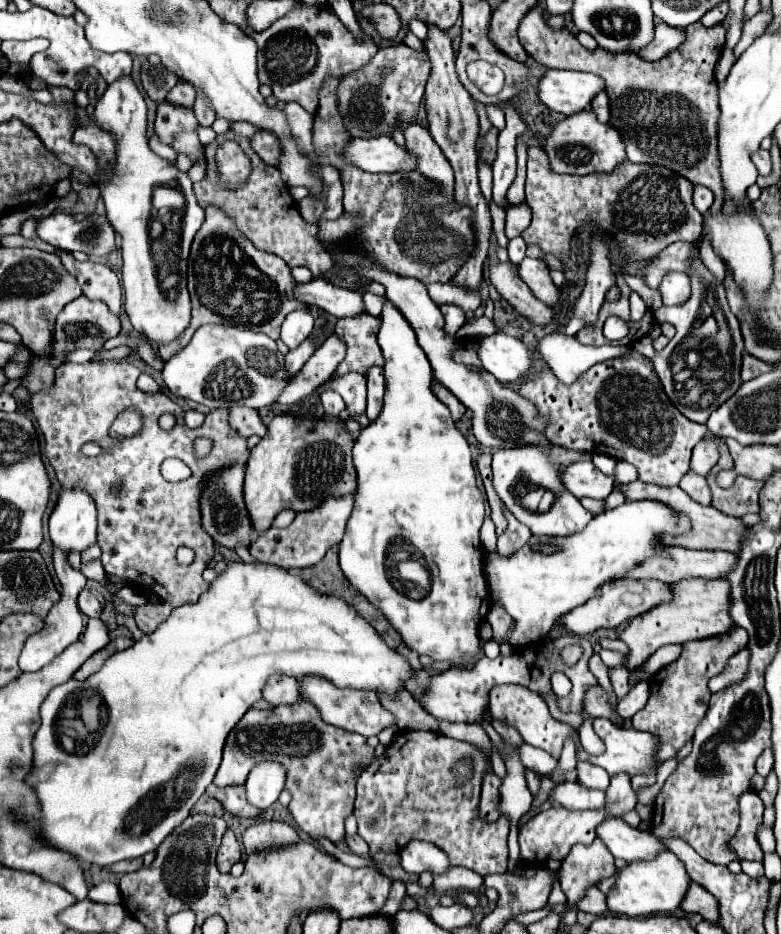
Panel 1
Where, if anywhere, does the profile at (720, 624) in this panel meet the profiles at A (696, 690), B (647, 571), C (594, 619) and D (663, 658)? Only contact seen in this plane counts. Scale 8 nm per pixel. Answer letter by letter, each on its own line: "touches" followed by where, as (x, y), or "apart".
A: touches (702, 638)
B: touches (699, 578)
C: touches (655, 606)
D: touches (664, 645)

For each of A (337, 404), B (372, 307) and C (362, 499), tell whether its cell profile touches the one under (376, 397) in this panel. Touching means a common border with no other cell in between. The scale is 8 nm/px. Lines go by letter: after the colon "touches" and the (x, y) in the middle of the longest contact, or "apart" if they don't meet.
A: apart
B: apart
C: touches (383, 397)

